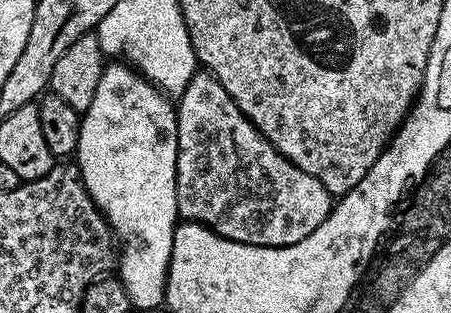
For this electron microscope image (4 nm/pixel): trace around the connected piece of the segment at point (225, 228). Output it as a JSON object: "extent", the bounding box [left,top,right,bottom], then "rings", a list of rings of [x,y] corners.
{"extent":[176,70,332,246],"rings":[[[199,70],[176,100],[178,114],[178,215],[183,221],[203,224],[232,242],[252,246],[288,246],[308,238],[332,207],[330,191],[312,174],[304,174],[264,138],[262,131],[232,102],[213,74]]]}

